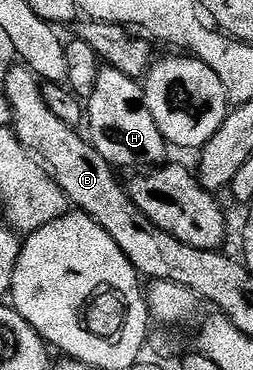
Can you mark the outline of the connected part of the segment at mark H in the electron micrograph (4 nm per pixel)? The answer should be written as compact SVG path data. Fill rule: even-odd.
M104 65L100 69L97 88L93 88L90 98L86 99L85 130L92 148L120 171L155 168L168 161L169 144L161 136L157 120L153 120L153 112L149 112L142 85L112 66Z

